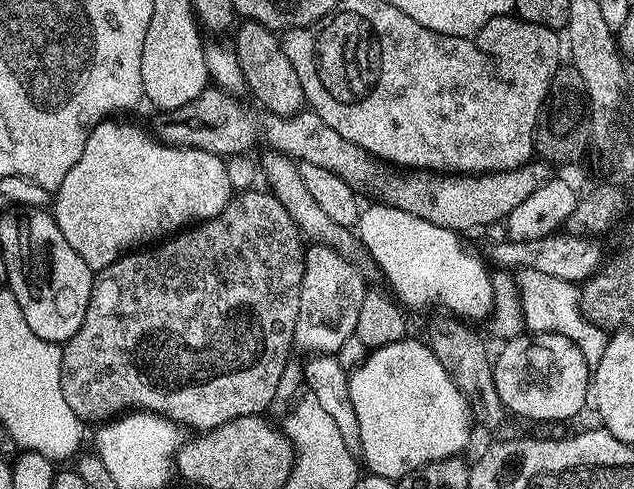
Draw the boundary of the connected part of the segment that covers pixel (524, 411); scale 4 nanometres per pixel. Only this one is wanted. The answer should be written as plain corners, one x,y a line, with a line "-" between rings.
522,333
517,335
514,339
508,340
502,347
505,348
503,348
498,355
496,353
495,358
492,360
492,364
495,389
498,390
498,395
501,398
501,404
504,408
508,410
510,408
515,414
523,415
529,419
573,419
584,409
585,403
587,407
587,400
591,395
591,368
583,357
583,353
580,349
567,337
552,335
551,333

